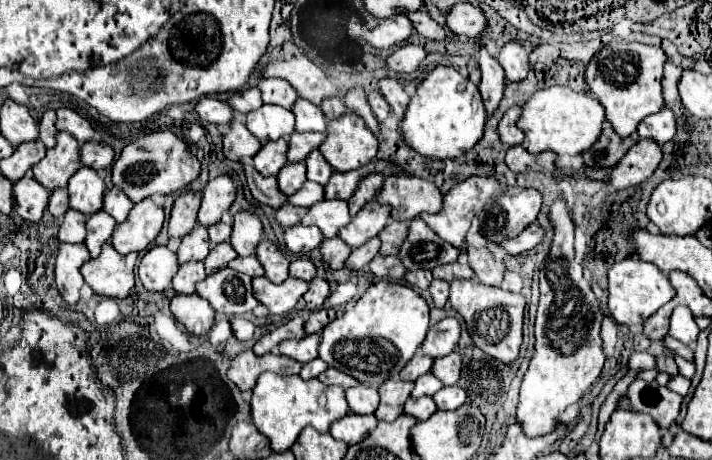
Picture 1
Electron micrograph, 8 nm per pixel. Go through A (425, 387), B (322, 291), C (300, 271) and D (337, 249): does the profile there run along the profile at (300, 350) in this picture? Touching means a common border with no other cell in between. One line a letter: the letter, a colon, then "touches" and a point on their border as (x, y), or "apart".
A: apart
B: apart
C: apart
D: apart

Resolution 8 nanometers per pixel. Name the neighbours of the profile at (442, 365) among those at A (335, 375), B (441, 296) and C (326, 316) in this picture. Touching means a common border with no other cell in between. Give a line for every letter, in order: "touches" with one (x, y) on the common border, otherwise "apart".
A: apart
B: apart
C: apart

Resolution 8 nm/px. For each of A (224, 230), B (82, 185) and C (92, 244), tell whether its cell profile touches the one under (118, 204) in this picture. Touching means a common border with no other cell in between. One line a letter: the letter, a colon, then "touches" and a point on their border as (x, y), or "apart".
A: apart
B: touches (103, 199)
C: touches (109, 215)

